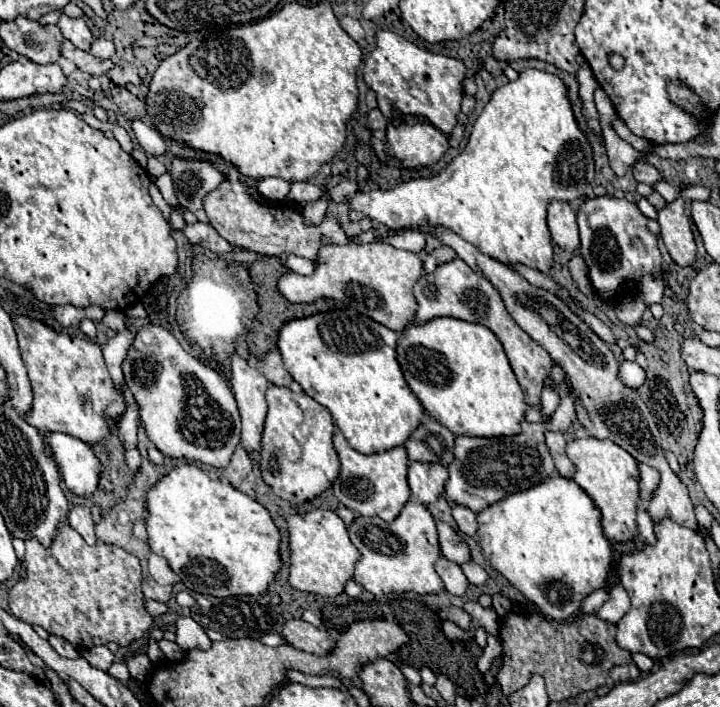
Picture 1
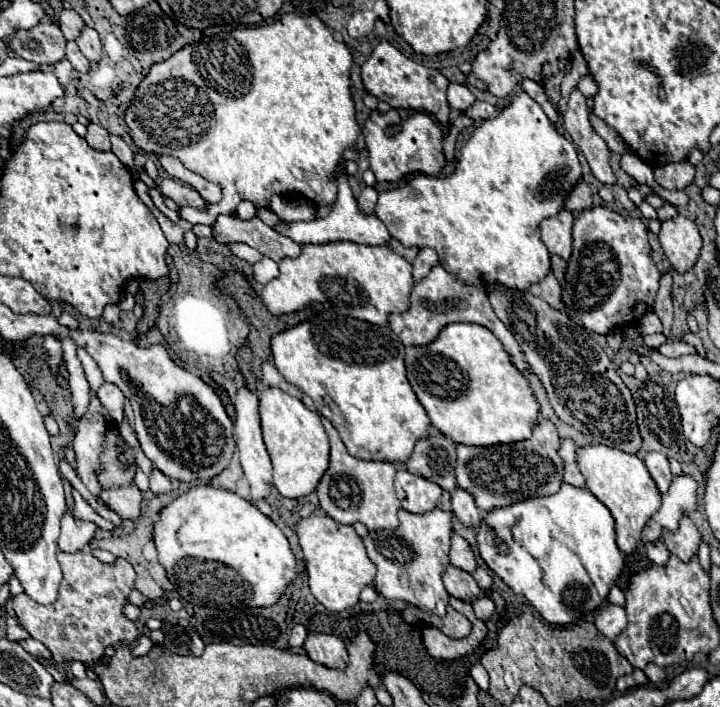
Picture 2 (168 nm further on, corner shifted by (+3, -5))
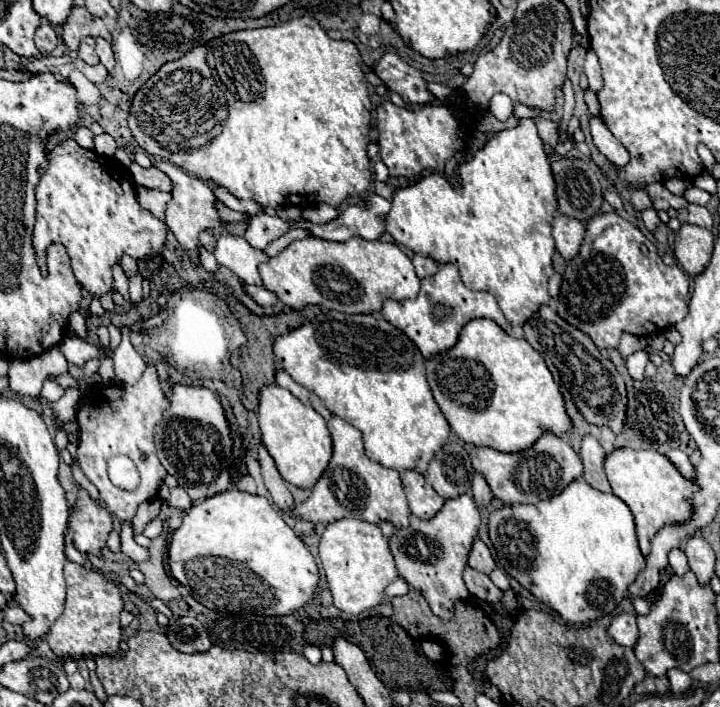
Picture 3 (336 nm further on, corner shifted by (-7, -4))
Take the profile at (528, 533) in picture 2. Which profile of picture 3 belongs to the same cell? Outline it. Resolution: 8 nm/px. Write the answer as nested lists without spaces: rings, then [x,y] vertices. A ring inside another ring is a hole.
[[[582,477],[574,479],[560,495],[538,505],[516,503],[494,509],[488,527],[502,567],[534,597],[558,611],[568,623],[588,623],[612,613],[646,563],[638,547],[630,507],[614,493],[596,491]]]

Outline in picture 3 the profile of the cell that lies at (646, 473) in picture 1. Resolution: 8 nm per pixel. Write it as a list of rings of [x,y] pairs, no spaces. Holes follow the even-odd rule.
[[[672,449],[670,453],[666,453],[666,457],[678,467],[678,471],[688,477],[688,479],[694,479],[696,477],[696,467],[690,463],[690,457],[684,453],[684,451],[676,451]]]

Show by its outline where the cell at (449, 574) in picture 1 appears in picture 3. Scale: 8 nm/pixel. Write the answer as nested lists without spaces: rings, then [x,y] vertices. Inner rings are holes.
[[[466,567],[464,581],[466,581],[468,591],[474,597],[478,597],[478,599],[482,599],[486,603],[496,603],[502,597],[502,591],[490,581],[490,577],[480,573],[480,571],[476,571],[476,569],[472,569],[472,567]]]

